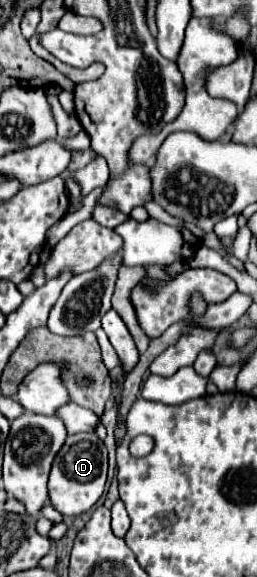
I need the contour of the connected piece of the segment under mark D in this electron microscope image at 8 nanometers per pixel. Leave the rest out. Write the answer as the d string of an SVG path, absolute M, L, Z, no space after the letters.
M95 433L69 435L63 449L55 457L49 475L49 499L61 515L77 517L89 511L103 495L107 481L107 449Z

